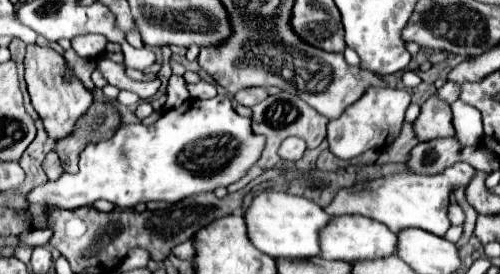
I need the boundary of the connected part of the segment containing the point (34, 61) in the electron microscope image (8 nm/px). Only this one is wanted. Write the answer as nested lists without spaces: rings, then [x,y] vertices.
[[[27,46],[25,54],[25,80],[27,90],[31,94],[31,102],[37,110],[37,114],[43,118],[43,126],[47,134],[71,134],[75,128],[75,122],[89,110],[93,96],[91,92],[71,76],[71,72],[65,66],[65,60],[61,54],[47,46]]]

